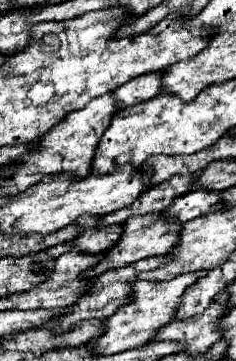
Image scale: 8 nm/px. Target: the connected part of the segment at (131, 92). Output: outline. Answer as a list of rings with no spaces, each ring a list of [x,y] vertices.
[[[162,71],[142,75],[138,79],[132,79],[130,83],[124,83],[122,87],[118,87],[114,91],[114,97],[116,97],[118,105],[128,107],[128,105],[136,105],[136,103],[142,103],[142,101],[148,101],[148,99],[156,97],[158,93],[162,93],[160,77],[162,77]]]

